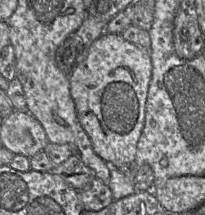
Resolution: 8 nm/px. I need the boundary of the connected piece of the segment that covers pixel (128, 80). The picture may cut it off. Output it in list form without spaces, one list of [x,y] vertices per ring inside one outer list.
[[[107,32],[91,44],[85,59],[69,75],[70,94],[79,122],[90,138],[94,152],[106,163],[121,166],[131,165],[134,162],[138,140],[145,124],[146,101],[151,77],[150,50],[125,40],[120,34]]]

